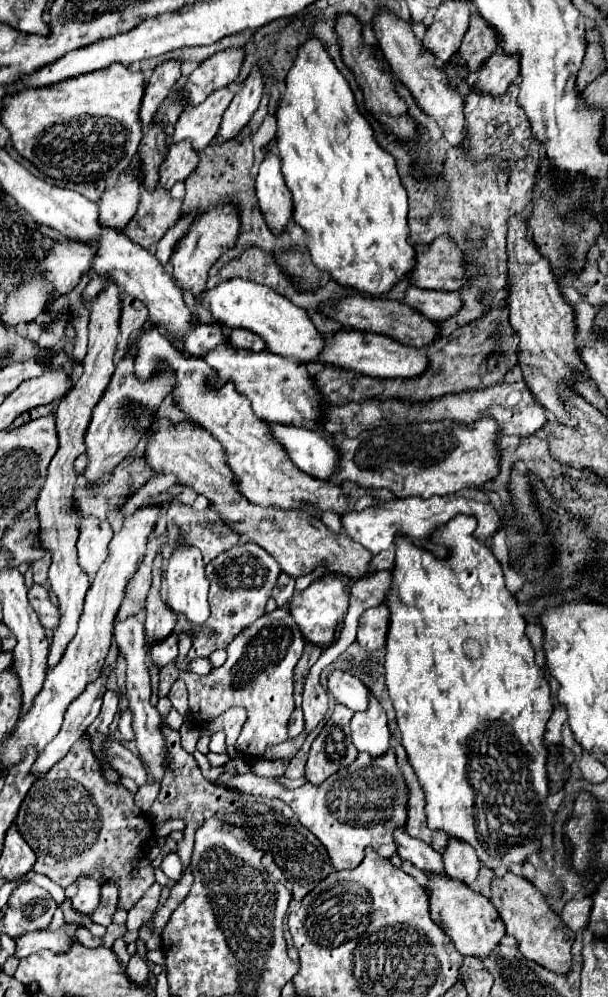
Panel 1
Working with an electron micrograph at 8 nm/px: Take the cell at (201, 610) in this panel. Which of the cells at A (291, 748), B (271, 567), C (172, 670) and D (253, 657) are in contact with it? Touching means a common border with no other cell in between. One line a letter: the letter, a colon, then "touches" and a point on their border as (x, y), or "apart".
A: apart
B: touches (207, 597)
C: apart
D: apart

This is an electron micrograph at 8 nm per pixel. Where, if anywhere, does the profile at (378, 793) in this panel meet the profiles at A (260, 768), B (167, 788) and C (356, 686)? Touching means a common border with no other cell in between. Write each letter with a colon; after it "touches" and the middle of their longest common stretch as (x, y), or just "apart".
A: touches (262, 776)
B: touches (313, 835)
C: apart

